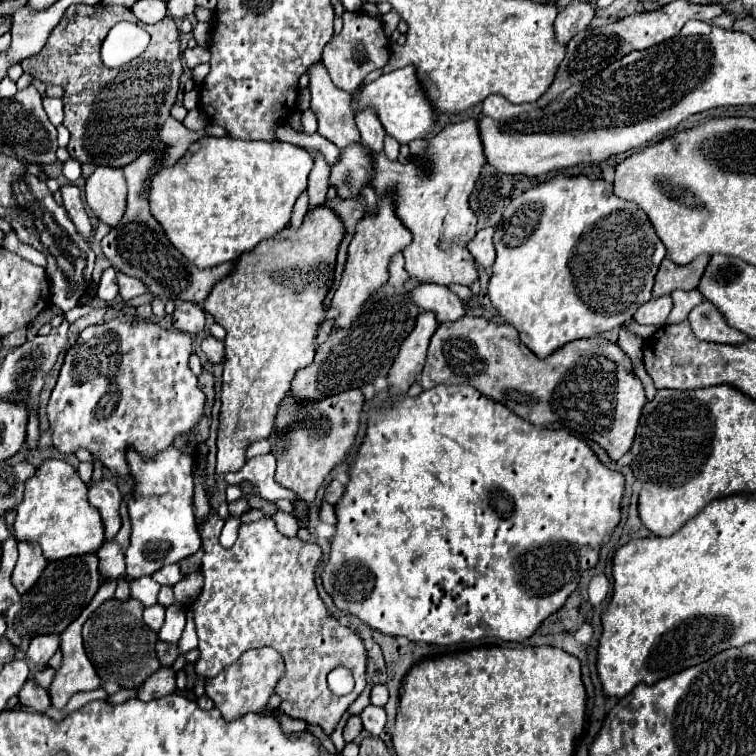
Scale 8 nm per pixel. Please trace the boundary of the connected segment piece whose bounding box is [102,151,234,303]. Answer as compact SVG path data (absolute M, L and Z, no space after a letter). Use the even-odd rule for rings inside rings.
M148 151L146 155L140 155L130 167L124 167L124 175L128 181L128 207L120 223L110 229L110 233L102 239L102 251L104 255L112 261L112 265L132 277L138 277L150 293L162 297L162 299L180 299L180 301L192 301L192 303L202 303L212 285L220 281L224 275L232 271L234 263L222 263L210 269L200 269L194 263L190 263L176 247L172 247L160 227L160 223L152 217L148 199L144 195L146 181L150 177L150 171L156 169L156 153Z

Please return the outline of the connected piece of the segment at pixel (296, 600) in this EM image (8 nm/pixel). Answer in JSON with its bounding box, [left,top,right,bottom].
[190,511,366,735]

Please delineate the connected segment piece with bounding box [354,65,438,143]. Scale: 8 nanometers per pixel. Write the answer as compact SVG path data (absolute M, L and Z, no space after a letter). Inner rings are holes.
M412 65L404 69L396 69L392 73L382 75L378 81L366 85L362 93L354 99L354 109L360 111L366 105L378 107L378 117L386 129L388 135L392 135L398 143L410 143L414 139L426 139L434 133L438 125L438 115L434 115L434 107L422 87L418 85L418 75Z

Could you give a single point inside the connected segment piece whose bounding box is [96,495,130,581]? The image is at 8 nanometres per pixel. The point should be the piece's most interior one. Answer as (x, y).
(111, 555)

